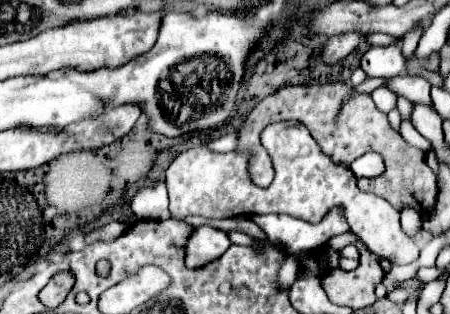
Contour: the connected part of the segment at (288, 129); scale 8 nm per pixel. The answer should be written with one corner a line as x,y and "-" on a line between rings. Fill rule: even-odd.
272,122
262,130
262,146
270,152
274,164
274,182
268,188
258,188
249,178
248,160
244,154
214,154
206,148
190,148
178,154
166,170
169,211
174,218
204,216
224,219
252,214
290,214
306,222
318,224
326,212
340,208
350,230
360,236
370,250
384,258
396,258
396,264
412,264
418,260
420,248
400,228
400,214
380,196
362,192
356,176
334,164
324,154
310,130
300,122

